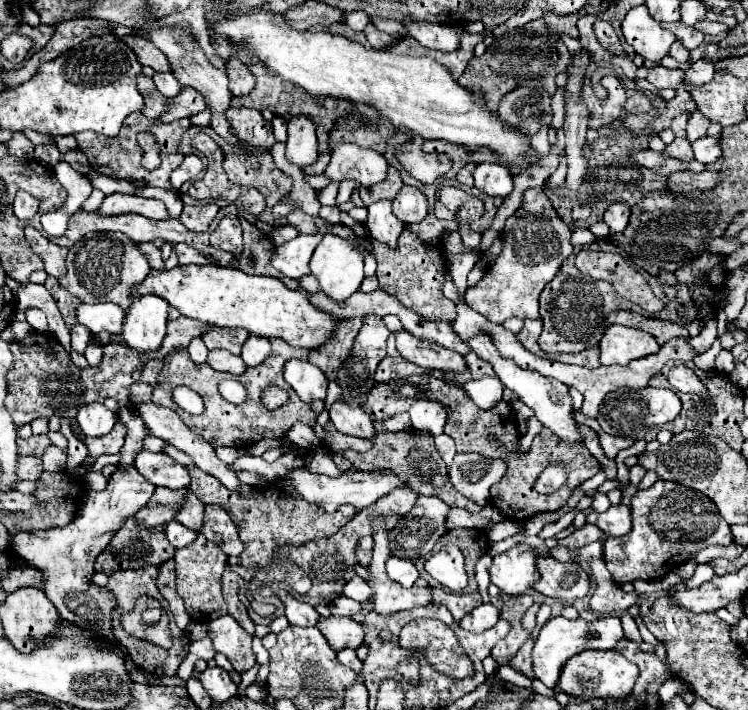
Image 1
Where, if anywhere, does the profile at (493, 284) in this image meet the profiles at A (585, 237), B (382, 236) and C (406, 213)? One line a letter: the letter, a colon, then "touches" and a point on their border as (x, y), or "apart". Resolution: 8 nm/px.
A: touches (569, 240)
B: apart
C: apart

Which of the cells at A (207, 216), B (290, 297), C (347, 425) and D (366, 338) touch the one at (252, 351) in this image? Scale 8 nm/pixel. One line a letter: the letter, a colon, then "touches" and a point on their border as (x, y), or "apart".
A: apart
B: touches (260, 336)
C: apart
D: apart

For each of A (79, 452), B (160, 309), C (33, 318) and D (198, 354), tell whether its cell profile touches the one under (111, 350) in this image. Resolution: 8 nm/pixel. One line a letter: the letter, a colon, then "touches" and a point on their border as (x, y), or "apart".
A: touches (70, 427)
B: touches (154, 349)
C: touches (40, 331)
D: touches (192, 339)

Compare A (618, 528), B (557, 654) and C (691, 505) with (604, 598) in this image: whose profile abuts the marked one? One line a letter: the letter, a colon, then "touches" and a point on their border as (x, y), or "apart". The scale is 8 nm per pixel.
A: apart
B: touches (608, 614)
C: touches (608, 570)

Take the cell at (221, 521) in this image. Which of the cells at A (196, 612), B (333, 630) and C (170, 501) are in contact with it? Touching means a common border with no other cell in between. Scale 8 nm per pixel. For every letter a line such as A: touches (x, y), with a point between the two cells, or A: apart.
A: touches (213, 543)
B: apart
C: apart

